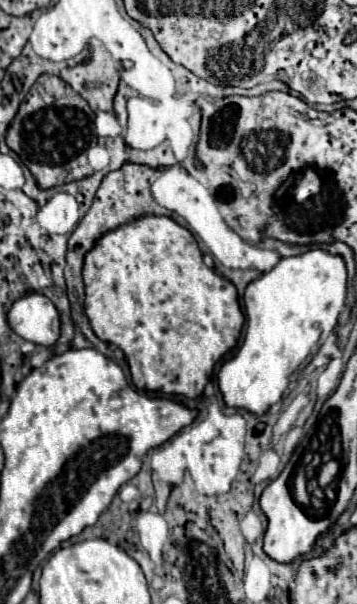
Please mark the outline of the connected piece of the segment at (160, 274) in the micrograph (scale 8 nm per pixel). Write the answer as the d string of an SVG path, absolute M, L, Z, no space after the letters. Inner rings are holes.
M146 215L106 233L84 259L84 285L86 317L96 337L124 351L132 383L140 391L200 397L214 365L236 347L244 325L236 287L208 269L192 233L164 215Z

